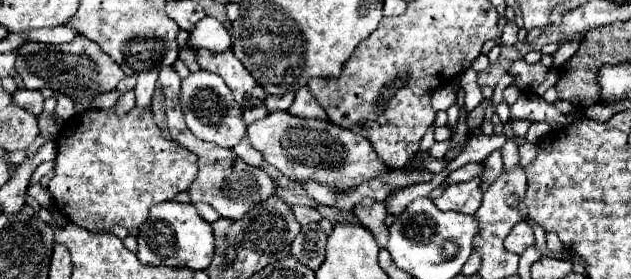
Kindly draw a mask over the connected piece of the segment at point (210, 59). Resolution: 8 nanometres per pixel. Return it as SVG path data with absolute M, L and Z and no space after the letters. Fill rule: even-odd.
M199 49L197 61L201 69L213 71L223 77L227 87L233 91L235 101L239 103L239 107L243 107L243 121L247 125L251 125L253 121L269 113L267 107L263 107L267 93L263 91L263 87L259 87L259 83L255 83L255 77L235 57L233 49L227 49L221 53Z

